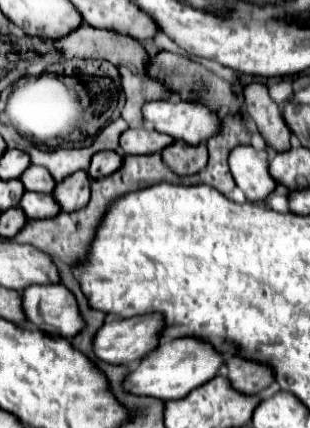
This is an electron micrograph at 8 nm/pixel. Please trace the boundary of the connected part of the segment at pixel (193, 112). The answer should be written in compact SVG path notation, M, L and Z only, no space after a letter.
M181 99L151 101L143 107L143 117L157 131L175 139L183 139L189 145L207 141L219 133L221 121L203 103L191 103Z

